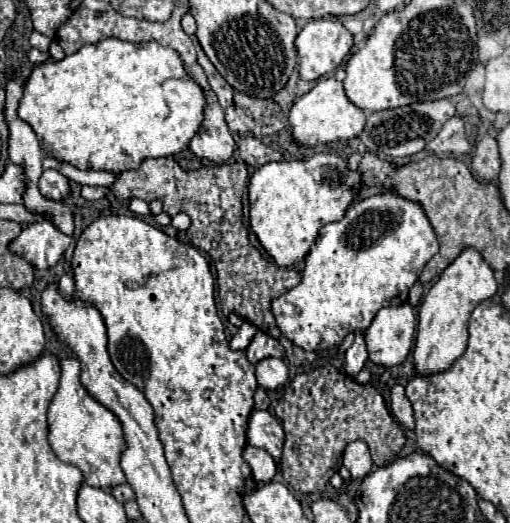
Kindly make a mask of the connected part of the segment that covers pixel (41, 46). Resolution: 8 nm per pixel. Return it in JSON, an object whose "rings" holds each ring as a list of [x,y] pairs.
{"rings":[[[33,31],[33,35],[31,35],[29,43],[31,43],[31,47],[35,47],[35,49],[39,49],[39,51],[49,51],[49,43],[51,43],[51,39],[49,39],[49,37],[45,37],[43,33]]]}

